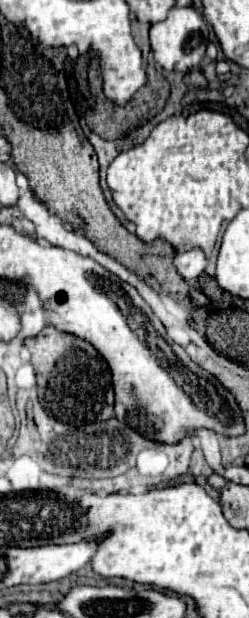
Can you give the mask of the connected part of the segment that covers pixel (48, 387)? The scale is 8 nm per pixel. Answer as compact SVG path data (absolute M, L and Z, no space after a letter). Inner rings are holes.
M47 325L39 335L25 339L25 347L31 351L31 363L37 373L39 401L57 421L81 427L87 423L107 421L113 415L111 373L105 359L91 343Z

